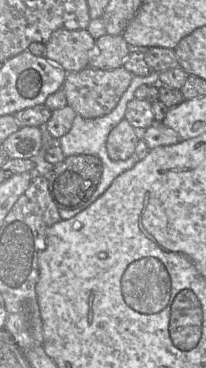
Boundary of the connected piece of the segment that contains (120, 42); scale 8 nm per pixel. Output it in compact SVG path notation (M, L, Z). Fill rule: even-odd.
M107 33L96 40L96 50L91 55L88 66L104 70L118 68L129 53L128 43L122 34Z

